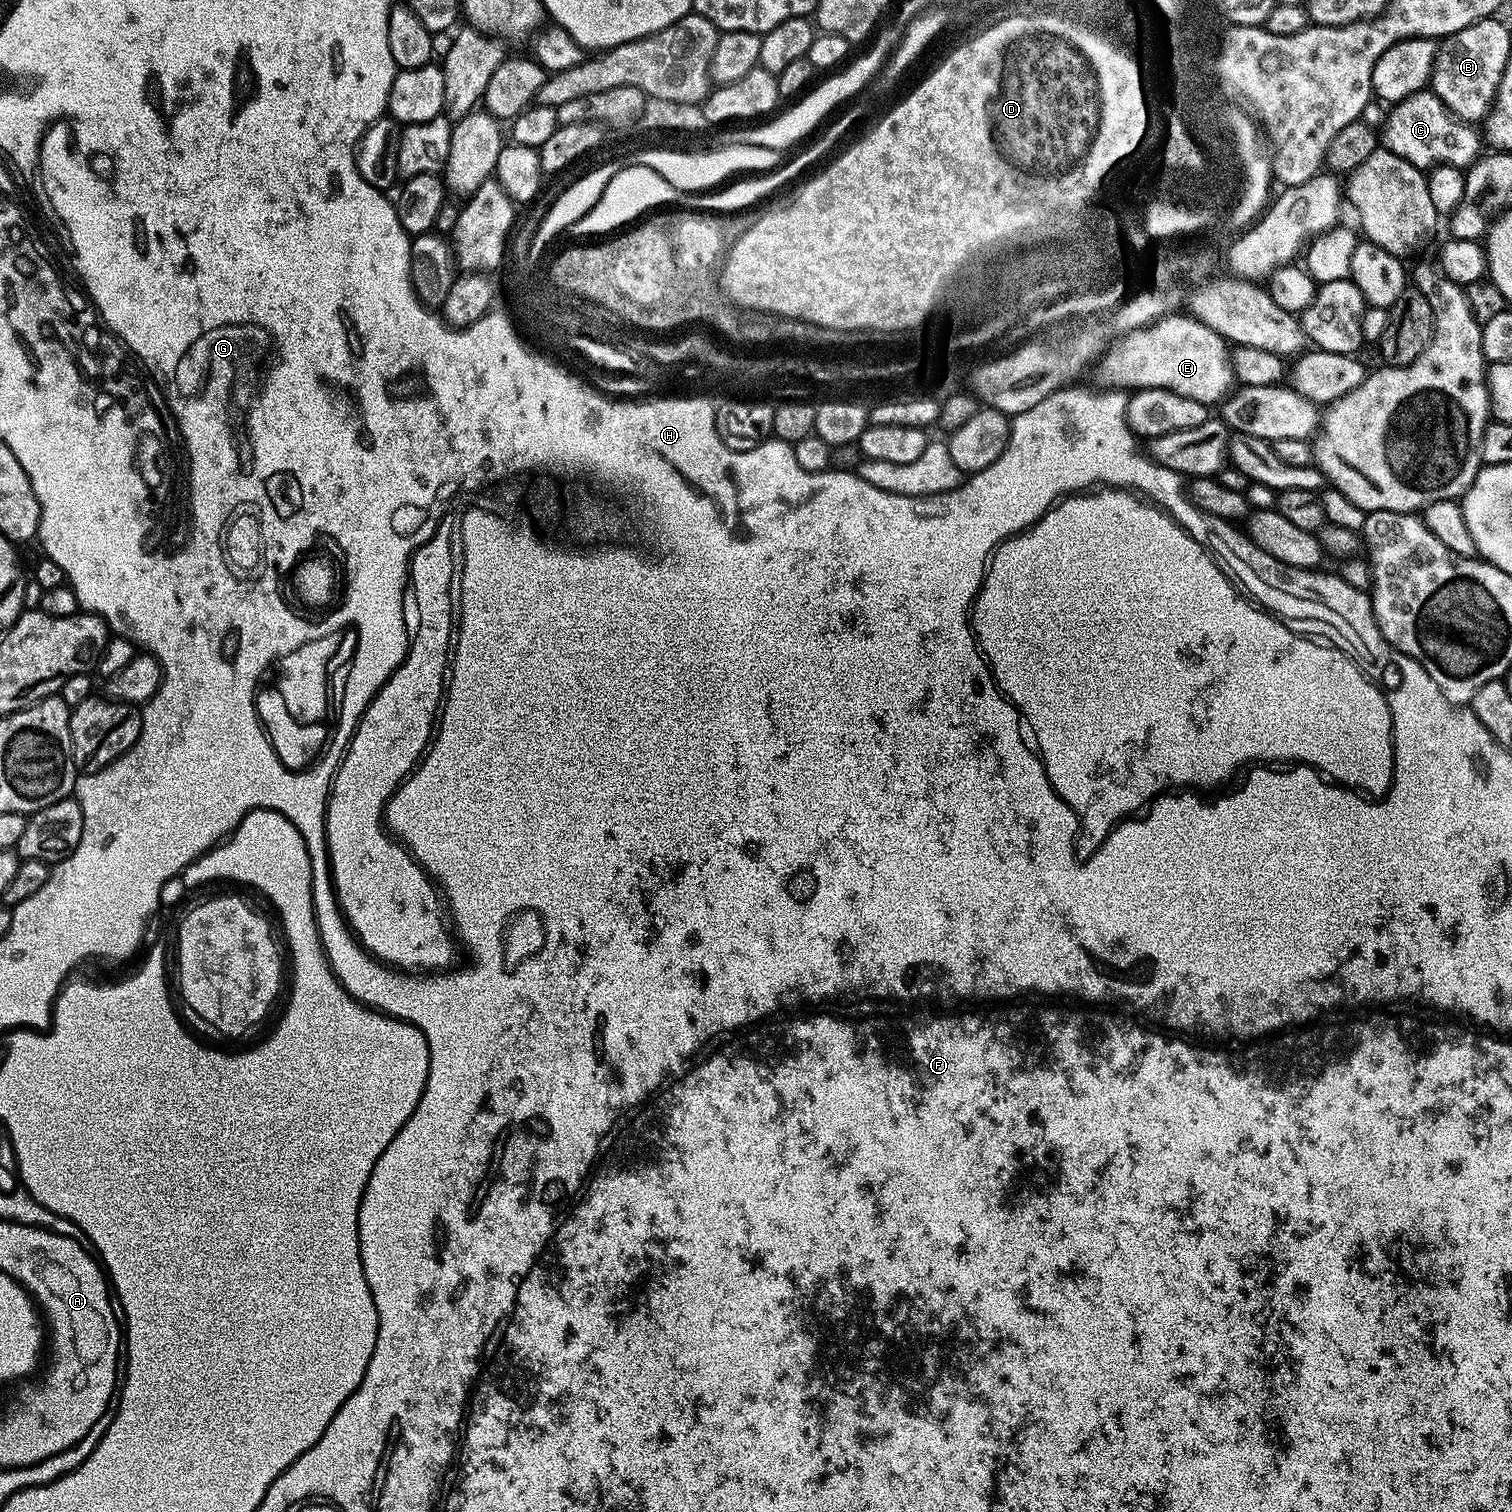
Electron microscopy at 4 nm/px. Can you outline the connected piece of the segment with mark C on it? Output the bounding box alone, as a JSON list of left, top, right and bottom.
[1387,90,1481,170]

